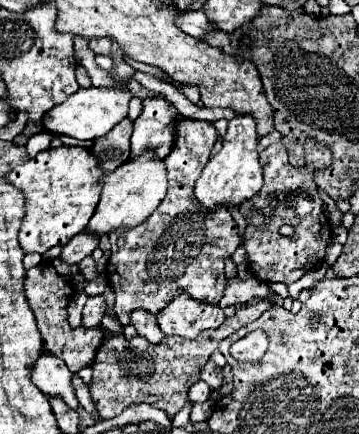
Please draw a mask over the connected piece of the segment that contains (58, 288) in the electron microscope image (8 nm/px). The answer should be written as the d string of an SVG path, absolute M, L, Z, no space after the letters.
M49 262L33 266L25 272L25 296L37 318L37 326L39 326L45 350L53 356L59 356L67 364L67 368L73 374L77 374L81 368L91 366L95 362L95 354L101 348L103 340L107 338L107 332L103 328L71 328L69 326L67 304L73 293L71 282L67 278L61 278L55 272L53 264L49 264Z

